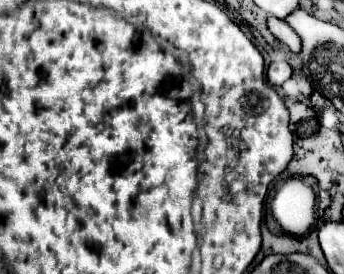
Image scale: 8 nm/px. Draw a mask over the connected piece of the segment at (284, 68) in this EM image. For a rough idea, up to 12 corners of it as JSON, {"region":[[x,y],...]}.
{"region":[[288,62],[268,66],[268,82],[282,86],[292,76]]}

